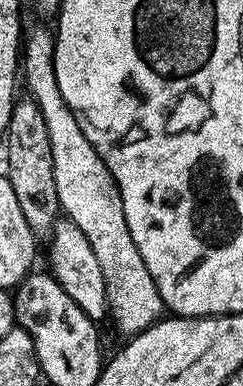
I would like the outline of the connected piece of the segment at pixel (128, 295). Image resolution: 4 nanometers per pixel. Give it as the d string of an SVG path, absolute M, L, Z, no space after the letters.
M29 23L24 32L20 68L24 73L24 80L26 76L29 99L35 100L40 106L40 114L44 114L44 123L48 126L58 206L65 219L80 226L84 238L88 238L92 251L96 253L100 270L104 270L109 319L114 319L114 324L123 332L123 337L137 336L144 329L151 328L157 320L163 319L164 305L160 290L156 290L156 282L152 282L152 274L148 274L144 258L140 258L140 250L136 250L136 242L132 242L132 234L124 218L122 192L117 182L112 178L108 166L104 166L100 154L96 154L92 142L84 138L80 122L76 122L72 110L68 110L68 102L64 102L60 94L60 86L56 86L54 38L55 33L51 29L49 32L44 26Z

